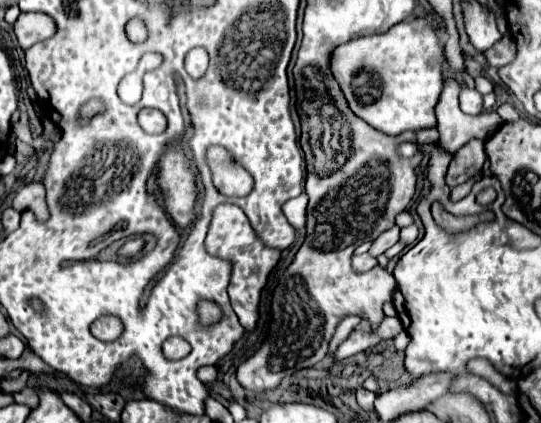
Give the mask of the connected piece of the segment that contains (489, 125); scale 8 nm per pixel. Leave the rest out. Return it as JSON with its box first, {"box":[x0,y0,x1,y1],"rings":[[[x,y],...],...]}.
{"box":[436,76,502,154],"rings":[[[444,76],[444,88],[438,98],[436,118],[436,128],[440,132],[438,144],[442,144],[442,148],[450,154],[454,154],[472,138],[490,138],[490,134],[494,134],[494,130],[498,130],[502,124],[502,118],[496,112],[486,112],[484,118],[464,114],[458,106],[458,82],[448,76]]]}

